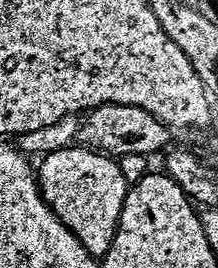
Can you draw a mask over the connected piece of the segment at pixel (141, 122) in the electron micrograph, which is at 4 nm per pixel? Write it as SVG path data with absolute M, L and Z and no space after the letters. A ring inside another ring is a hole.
M98 106L94 110L87 111L79 122L81 123L74 132L75 142L73 143L77 147L102 153L115 160L130 155L144 155L152 158L154 154L163 153L171 145L172 132L169 126L139 106Z

